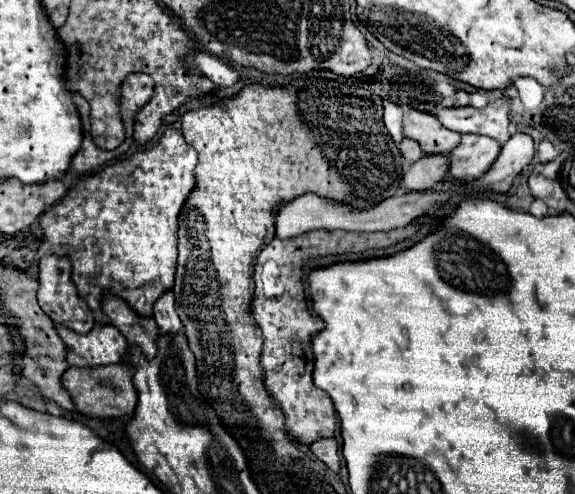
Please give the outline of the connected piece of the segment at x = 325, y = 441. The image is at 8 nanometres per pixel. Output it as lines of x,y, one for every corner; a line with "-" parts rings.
322,438
310,444
310,450
314,452
316,458
320,458
330,470
338,472
340,468
340,458
338,458
338,444
334,438

